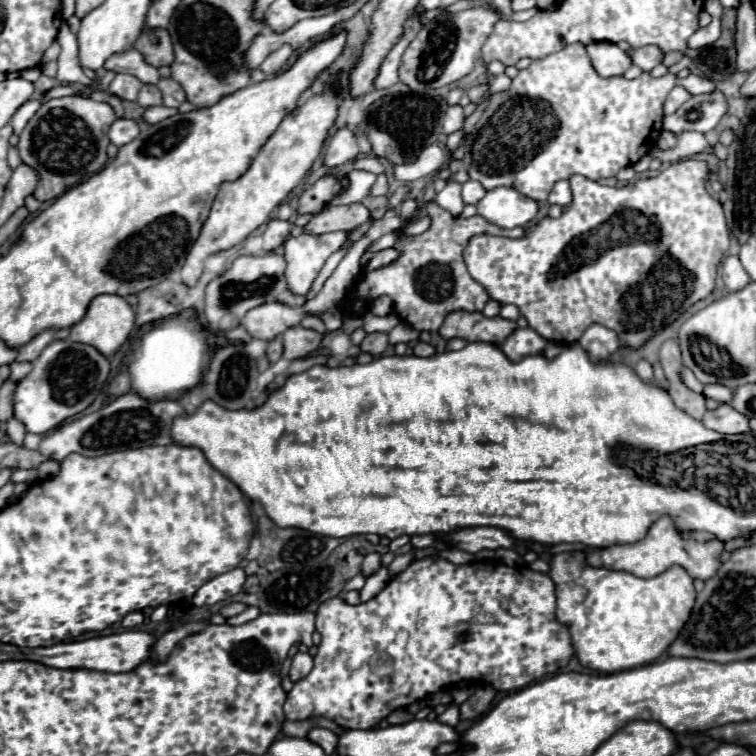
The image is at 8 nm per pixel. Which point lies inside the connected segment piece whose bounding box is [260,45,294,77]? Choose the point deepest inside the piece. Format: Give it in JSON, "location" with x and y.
{"location":[278,61]}

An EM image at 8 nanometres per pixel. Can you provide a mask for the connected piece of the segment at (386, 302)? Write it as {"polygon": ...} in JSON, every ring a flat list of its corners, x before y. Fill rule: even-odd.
{"polygon":[[378,297,378,299,374,299,374,301,370,303,370,311,372,311,374,315,388,315,388,313,392,313,394,307,392,307,390,297]]}

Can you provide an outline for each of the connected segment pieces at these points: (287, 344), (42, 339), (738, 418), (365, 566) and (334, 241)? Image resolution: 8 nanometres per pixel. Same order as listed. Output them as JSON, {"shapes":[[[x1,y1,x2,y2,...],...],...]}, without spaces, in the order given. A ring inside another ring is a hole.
{"shapes":[[[296,325,296,327,286,329,282,333,282,337,284,337,284,355,282,357,284,359,298,359,298,357,306,357,306,355,314,353,324,335]],[[48,329,48,331,44,331,44,333,36,335,32,341,28,341,26,345,22,345,22,347,18,349,16,361,34,361,34,359,42,353,42,349,52,341,52,337,54,337,54,331,52,331,52,329]],[[728,403,718,405,714,411,706,411,702,417,702,423,708,429,714,429,718,433,748,433,748,417,742,417,742,413,738,413,734,407,730,407]],[[368,553,368,555,364,557,364,563,362,563,362,573,364,573,364,577,372,575,374,571,378,571,378,567,380,567,380,553]],[[346,231,326,235,302,233,298,237,288,237,282,245,286,257,286,283,290,285,288,291,292,295,306,295,326,259,342,247,346,237]]]}

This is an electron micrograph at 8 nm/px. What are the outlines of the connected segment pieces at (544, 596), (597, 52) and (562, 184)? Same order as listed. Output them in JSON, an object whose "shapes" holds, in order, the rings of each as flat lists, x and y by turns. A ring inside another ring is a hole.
{"shapes":[[[426,557,412,561,408,569,404,569,400,575,392,577,388,585,370,601,348,605,342,597,332,597,330,601,324,601,316,611,316,629,322,635,322,643,318,647,318,653,314,657,314,669,302,679,296,681,292,691,286,697,284,703,284,715,286,719,308,719,308,717,328,717,336,721,338,725,346,729,372,729,376,727,384,717,388,717,394,709,408,707,414,701,424,699,430,693,436,693,440,689,450,689,452,685,460,681,472,681,472,683,486,683,492,685,498,691,516,691,526,685,530,685,536,679,542,679,544,675,558,673,564,669,574,655,574,647,570,641,570,631,566,625,562,625,556,619,556,597,554,597,554,583,546,573,538,573,530,567,508,567,504,563,468,563,468,565,454,565,440,557]],[[600,41,600,43,588,45,586,49,588,49,588,55,590,55,590,59,592,59,594,69,596,69,602,77,624,75,624,71,632,65,632,59,628,57,628,53,622,51,616,43]],[[558,181,548,197,550,205,558,205,562,209,568,209,572,203,572,191,570,191,570,183,568,181]]]}

